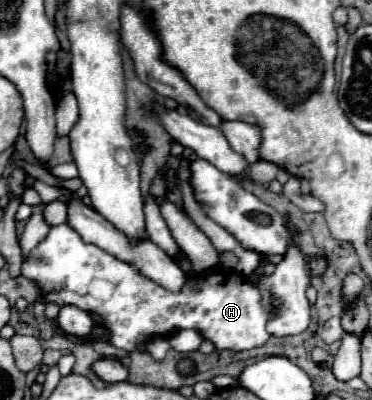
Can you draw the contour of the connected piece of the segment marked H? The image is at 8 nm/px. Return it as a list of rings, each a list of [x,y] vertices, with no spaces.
[[[68,224],[52,226],[50,234],[38,244],[34,252],[36,254],[22,264],[22,276],[38,284],[44,300],[58,302],[58,306],[74,304],[86,310],[96,326],[108,330],[110,334],[108,344],[114,348],[122,348],[126,352],[134,352],[144,342],[154,338],[154,334],[172,336],[176,330],[184,330],[184,328],[198,330],[204,340],[216,346],[216,350],[242,352],[242,350],[258,348],[268,342],[270,334],[266,332],[266,322],[274,312],[278,312],[278,300],[272,300],[270,304],[264,306],[258,286],[250,278],[240,276],[236,270],[224,266],[216,266],[214,270],[196,274],[194,278],[186,280],[186,286],[182,286],[180,292],[170,292],[164,286],[158,286],[154,280],[140,274],[134,266],[124,264],[122,260],[110,256],[108,252],[104,252],[94,244],[86,244]]]

